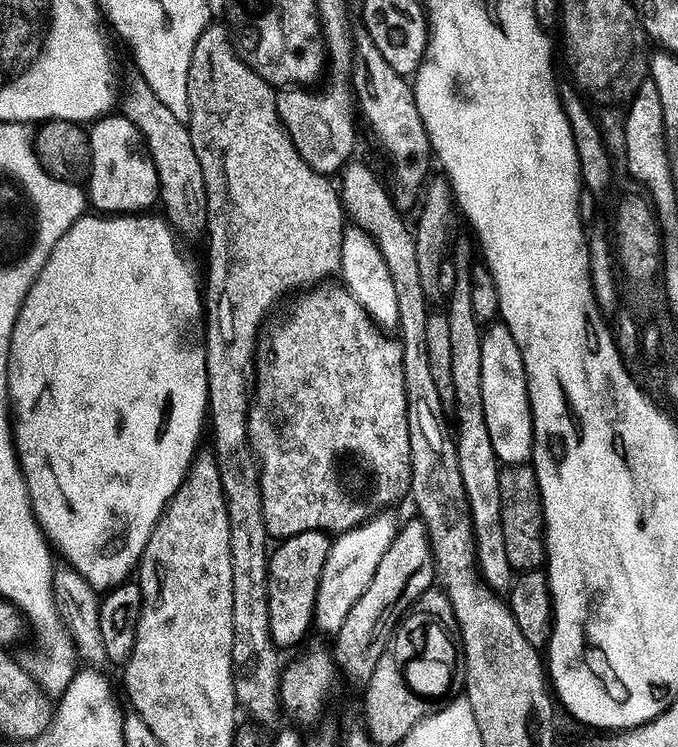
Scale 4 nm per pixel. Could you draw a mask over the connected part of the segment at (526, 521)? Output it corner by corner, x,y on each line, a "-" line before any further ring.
531,463
501,467
498,494
502,494
502,538
506,538
506,558
510,558
513,573
539,569
545,563
544,511
535,470

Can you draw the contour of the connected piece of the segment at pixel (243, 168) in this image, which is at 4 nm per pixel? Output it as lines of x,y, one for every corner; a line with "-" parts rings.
209,23
194,46
194,54
190,54
190,70
186,78
186,123
190,142
194,142
194,154
198,154
198,166
202,166
202,178
206,182
208,281
205,279
202,284
206,313
204,349
208,371
206,412
210,417
210,432
212,428
210,448
218,462
230,522
230,566
234,590
232,675
236,677
234,690
237,705
243,711
244,708
248,711
249,721
260,725
274,723
276,715
279,717
282,712
279,698
282,652
272,643
272,635
268,630
270,537
264,528
264,515
260,506
260,473
256,457
252,455
252,447
248,445
250,373
254,368
258,337
265,327
264,319
268,311
287,292
299,293
339,273
346,215
337,185
333,181
331,184
328,181
331,179
325,173
315,172
306,166
294,142
290,142
288,131
276,109
277,89
266,83
244,61
237,49
236,52
232,49
233,37
229,29
221,24

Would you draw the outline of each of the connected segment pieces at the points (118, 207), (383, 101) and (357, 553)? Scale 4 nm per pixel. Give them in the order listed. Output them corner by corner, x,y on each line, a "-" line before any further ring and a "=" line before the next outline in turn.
105,114
87,129
90,142
92,165
86,177
86,200
100,214
140,214
151,204
157,203
160,194
160,179
156,173
156,163
148,153
144,144
144,136
139,132
127,116
123,114
=
370,42
357,43
352,49
352,84
354,100
358,112
364,115
376,144
387,154
395,174
390,193
393,203
400,210
405,210
412,202
412,194
421,189
429,179
428,160
433,159
432,147
422,114
418,114
416,94
413,85
405,77
398,75
382,58
378,46
=
385,510
372,519
360,524
349,532
341,532
328,545
328,557
322,566
322,574
316,591
315,627
320,627
328,634
335,634
346,622
346,614
350,614
350,606
362,598
366,586
370,586
370,578
374,578
374,570
378,570
378,562
382,562
382,554
390,546
396,536
398,520
392,517
391,511

